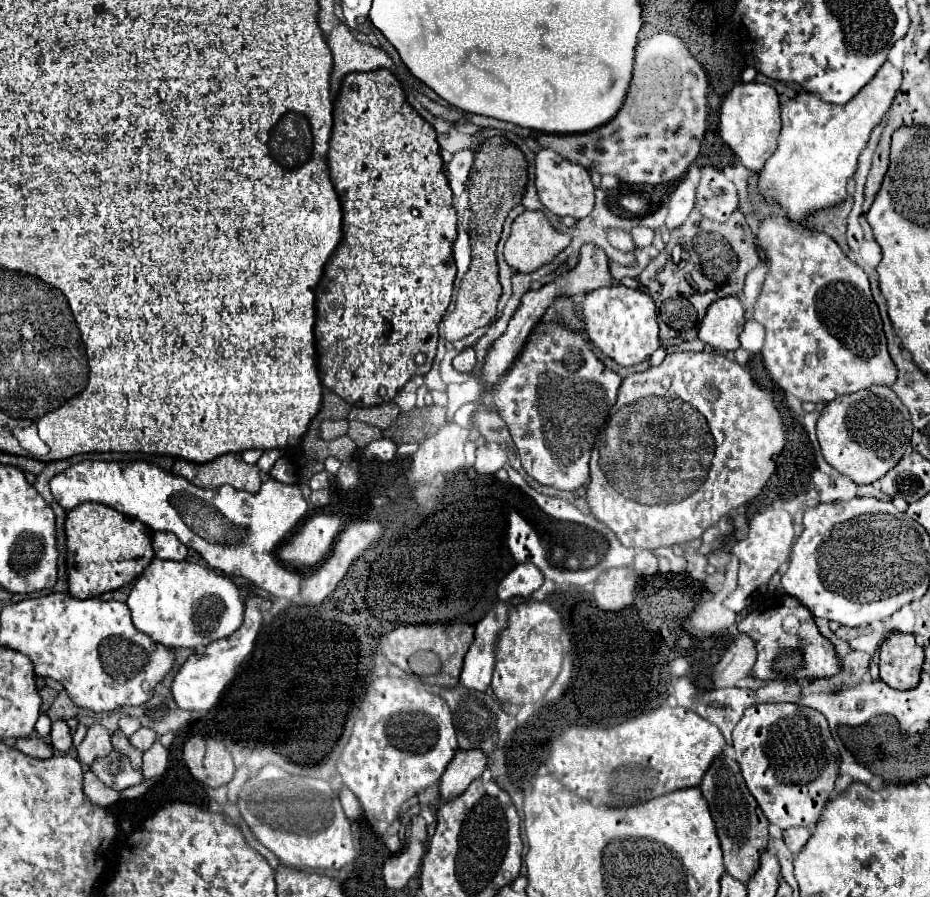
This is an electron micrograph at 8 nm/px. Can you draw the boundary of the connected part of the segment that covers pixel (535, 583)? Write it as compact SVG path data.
M518 563L498 585L498 599L530 597L544 583L544 573L534 563Z

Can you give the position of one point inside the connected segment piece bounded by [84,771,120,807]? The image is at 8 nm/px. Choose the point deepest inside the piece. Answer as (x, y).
(101, 794)

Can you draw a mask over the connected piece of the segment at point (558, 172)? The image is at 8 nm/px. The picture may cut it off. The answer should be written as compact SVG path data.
M542 149L534 157L536 163L536 191L540 203L558 217L582 219L594 211L594 185L584 167L570 163L552 149Z

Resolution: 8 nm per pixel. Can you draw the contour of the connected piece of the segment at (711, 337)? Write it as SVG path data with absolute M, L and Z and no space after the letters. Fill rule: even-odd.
M724 297L712 303L700 323L698 337L720 353L736 351L740 347L738 335L744 327L744 309L738 297Z

